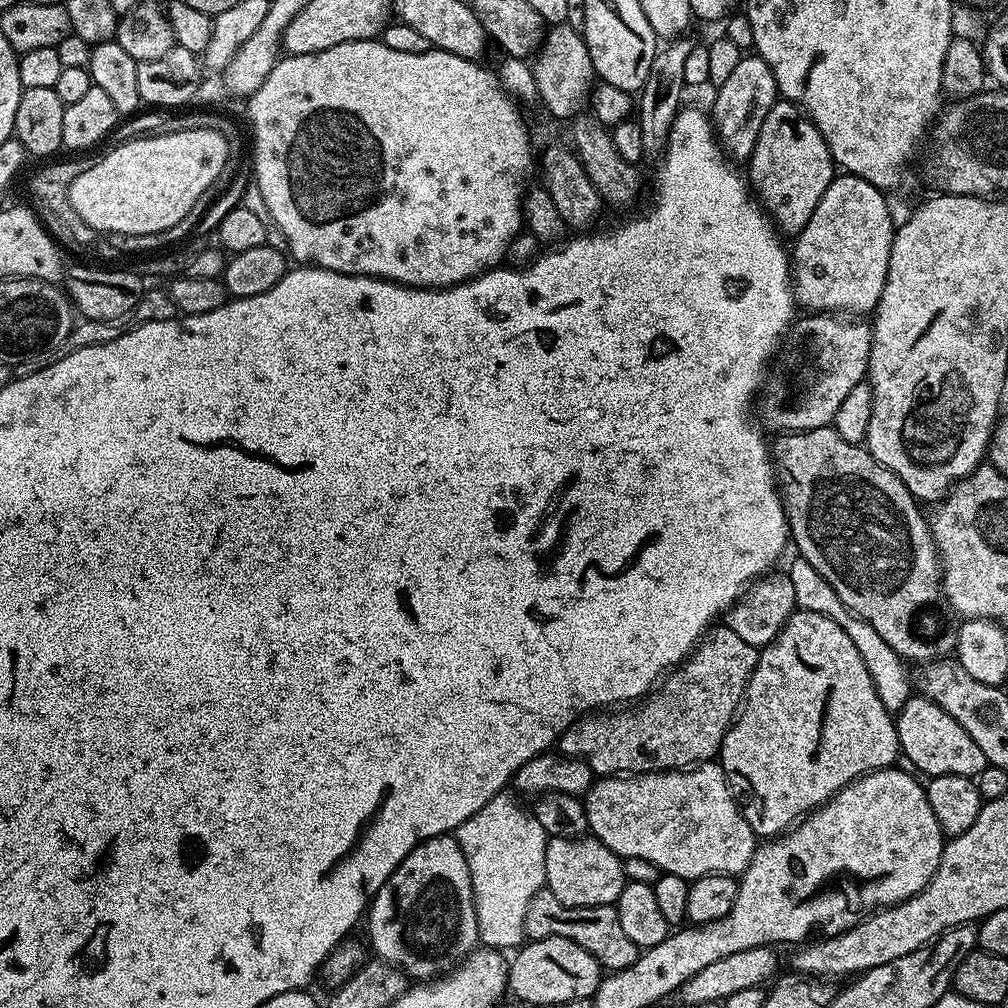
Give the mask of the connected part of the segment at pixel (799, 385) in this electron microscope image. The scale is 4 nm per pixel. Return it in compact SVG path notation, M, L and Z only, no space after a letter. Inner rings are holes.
M804 314L799 320L790 332L792 349L781 351L780 361L779 356L775 361L777 370L788 380L774 377L760 400L765 414L785 433L829 427L850 390L865 383L870 362L872 329L867 323L839 324L832 314Z

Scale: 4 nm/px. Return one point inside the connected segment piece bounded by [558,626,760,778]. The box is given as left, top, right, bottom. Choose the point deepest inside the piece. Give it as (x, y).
(682, 725)

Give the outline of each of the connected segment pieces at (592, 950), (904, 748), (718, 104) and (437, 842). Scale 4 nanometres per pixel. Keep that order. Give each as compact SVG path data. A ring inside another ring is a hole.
M541 890L530 902L526 910L524 934L528 940L541 940L547 936L570 938L578 942L582 950L590 953L601 966L608 970L630 966L638 955L636 944L630 942L630 938L626 938L622 930L622 922L618 922L618 914L613 905L571 908L558 902L558 898L554 898L554 894L547 890Z
M909 696L895 722L903 759L908 759L917 773L925 772L925 777L958 774L975 778L989 765L986 754L982 754L974 738L970 738L970 734L966 734L966 730L962 730L962 726L958 726L958 722L950 718L946 710L942 710L942 706L930 702L925 696Z
M744 54L741 55L738 67L730 73L730 78L719 84L715 92L716 101L712 104L712 112L710 111L714 135L721 149L729 157L733 156L733 161L747 161L756 145L758 130L762 130L766 114L770 114L778 99L774 74L762 57Z
M455 835L435 836L423 840L417 848L410 850L410 854L406 854L406 858L371 901L366 912L366 924L367 920L368 936L376 947L375 955L401 969L413 968L420 978L431 977L433 973L443 974L470 955L478 947L480 938L478 918L470 882L470 866L466 866L462 846L458 846ZM404 936L412 936L413 948L404 948Z

